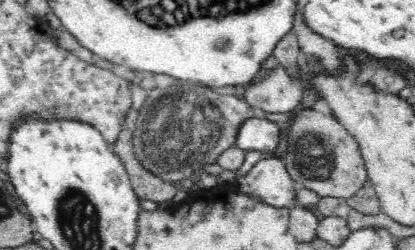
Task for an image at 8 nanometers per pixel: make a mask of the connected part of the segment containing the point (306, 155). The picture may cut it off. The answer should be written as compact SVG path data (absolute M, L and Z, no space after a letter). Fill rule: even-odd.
M312 108L296 111L282 141L286 143L286 149L284 149L284 155L280 155L279 158L284 161L288 175L299 187L314 191L323 200L326 198L348 199L367 180L358 144L342 128L342 124L338 122L334 114L324 115L322 111Z

